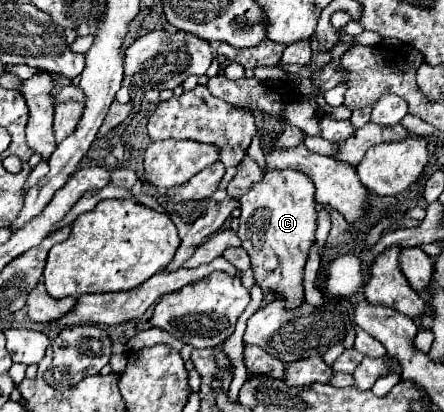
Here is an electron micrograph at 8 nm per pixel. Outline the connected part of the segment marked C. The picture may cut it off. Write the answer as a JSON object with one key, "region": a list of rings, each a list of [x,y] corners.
{"region":[[[267,169],[261,181],[255,181],[251,189],[239,199],[241,205],[241,225],[237,235],[243,241],[243,249],[251,255],[251,263],[255,267],[255,281],[263,289],[279,291],[279,295],[287,301],[287,307],[297,307],[303,303],[303,267],[309,257],[309,247],[315,241],[317,229],[317,209],[315,209],[315,189],[313,181],[305,177],[305,173],[293,169]]]}

